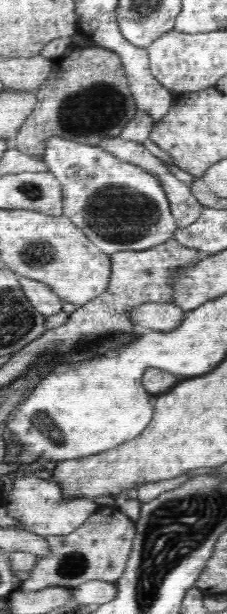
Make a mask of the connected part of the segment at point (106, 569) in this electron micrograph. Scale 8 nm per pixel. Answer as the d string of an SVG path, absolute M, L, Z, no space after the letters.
M112 502L101 506L76 531L64 536L44 536L50 553L39 557L29 576L19 583L24 591L35 591L50 586L78 587L87 581L107 581L116 584L127 569L132 541L136 533L136 522L119 510Z

